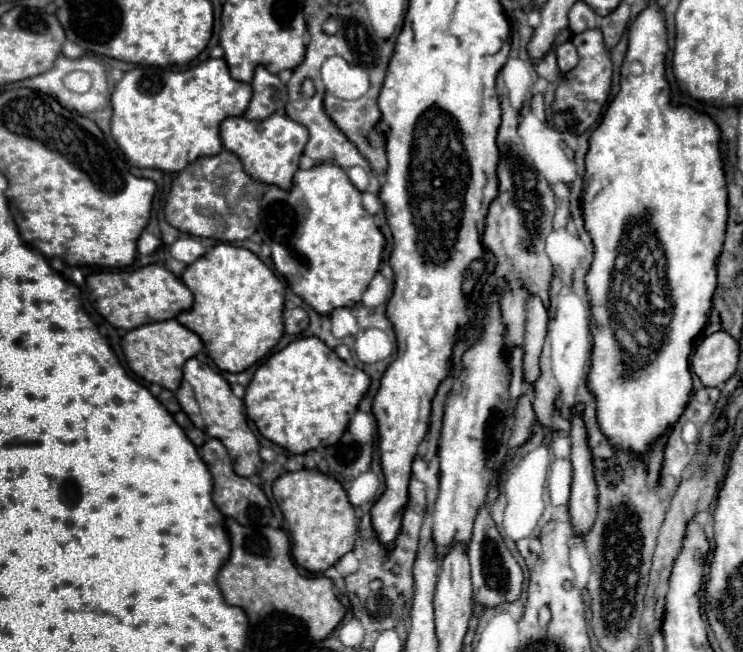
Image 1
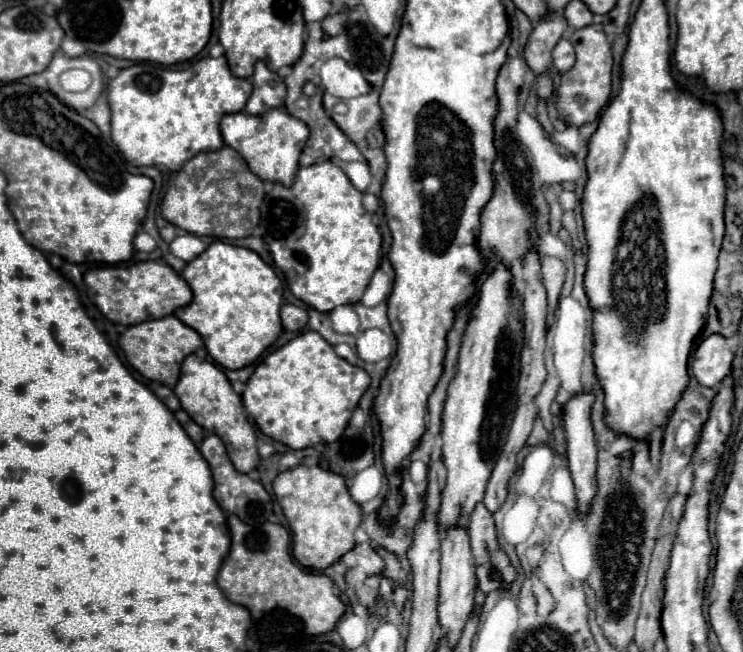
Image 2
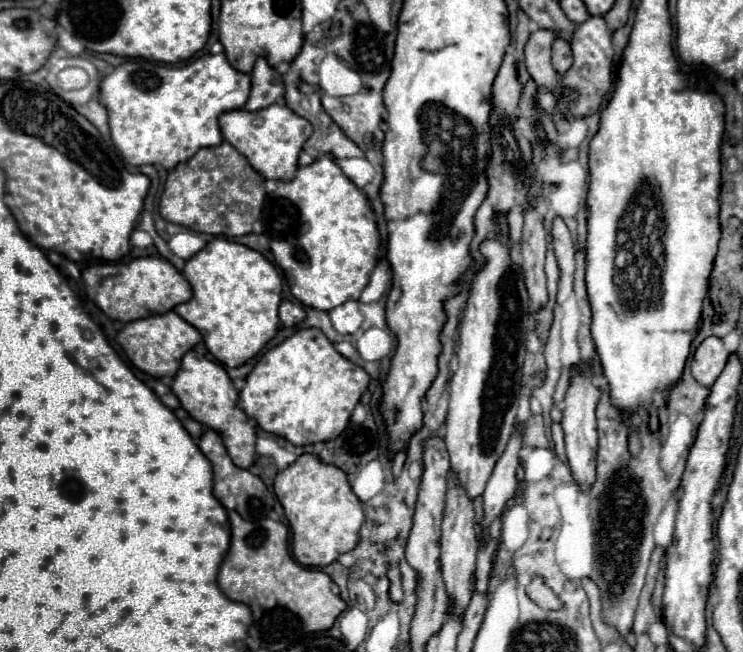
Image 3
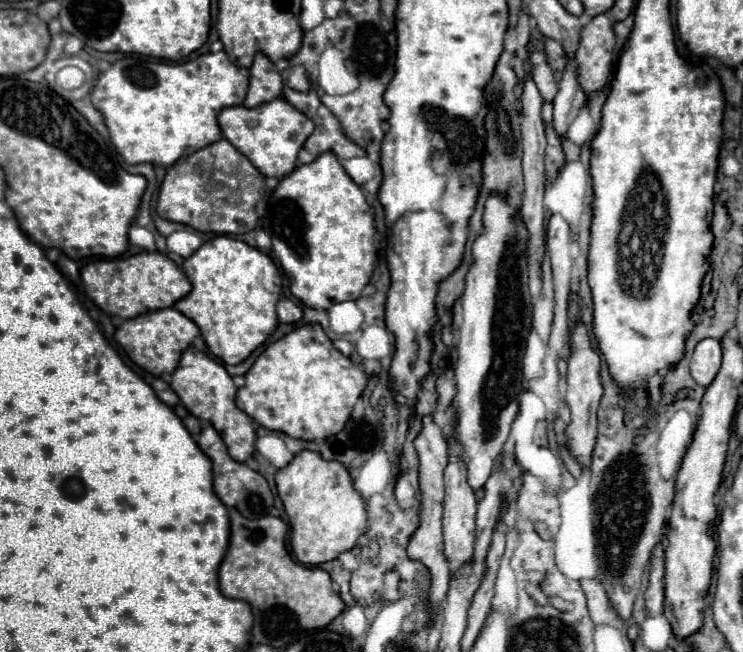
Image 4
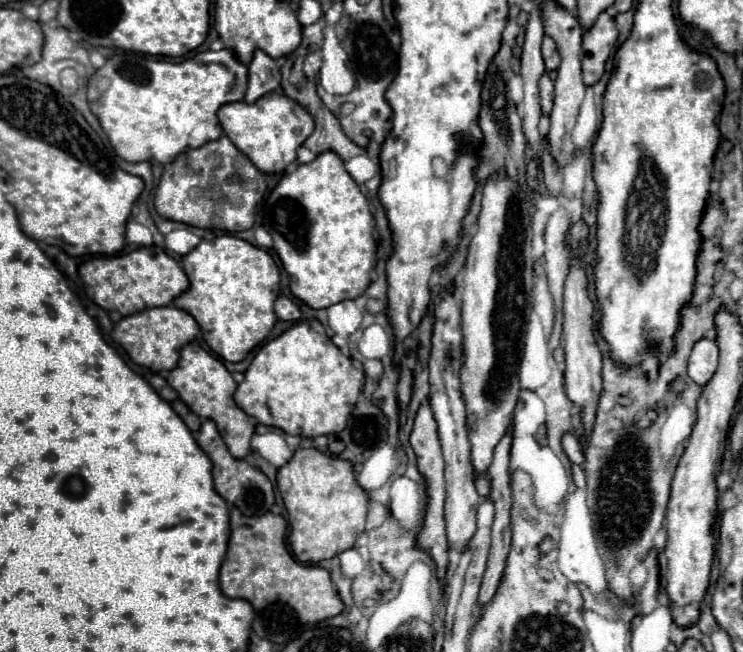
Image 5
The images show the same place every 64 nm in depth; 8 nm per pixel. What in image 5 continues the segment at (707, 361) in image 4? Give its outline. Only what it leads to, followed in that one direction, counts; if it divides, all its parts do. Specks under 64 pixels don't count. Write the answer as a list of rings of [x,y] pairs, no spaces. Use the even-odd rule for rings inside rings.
[[[698,340],[688,358],[688,376],[704,386],[716,372],[718,366],[718,346],[714,340]]]

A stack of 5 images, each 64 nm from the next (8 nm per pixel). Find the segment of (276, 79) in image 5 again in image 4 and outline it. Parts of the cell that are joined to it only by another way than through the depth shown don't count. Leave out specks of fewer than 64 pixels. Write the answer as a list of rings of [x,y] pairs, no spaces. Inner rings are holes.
[[[258,52],[254,58],[254,64],[250,66],[250,88],[248,88],[244,106],[254,108],[262,102],[280,98],[282,88],[284,88],[284,80],[280,72],[274,68],[274,62],[270,62],[268,56]]]

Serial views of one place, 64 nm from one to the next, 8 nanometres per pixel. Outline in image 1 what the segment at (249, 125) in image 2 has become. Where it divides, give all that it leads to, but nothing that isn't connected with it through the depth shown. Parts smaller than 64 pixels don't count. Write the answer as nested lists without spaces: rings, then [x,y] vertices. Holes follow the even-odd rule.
[[[278,112],[264,120],[230,116],[220,124],[220,136],[224,148],[234,152],[242,160],[244,170],[252,178],[264,184],[276,184],[284,190],[292,186],[292,176],[298,170],[298,160],[308,142],[308,130],[302,124],[290,120],[286,114],[278,114]]]

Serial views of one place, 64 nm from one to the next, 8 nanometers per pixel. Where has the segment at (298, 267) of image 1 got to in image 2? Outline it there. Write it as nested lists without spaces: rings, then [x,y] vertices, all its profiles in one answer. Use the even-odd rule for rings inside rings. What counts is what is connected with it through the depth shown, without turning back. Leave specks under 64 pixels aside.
[[[322,160],[308,168],[298,168],[294,184],[288,188],[274,184],[272,192],[266,194],[262,202],[260,228],[264,242],[272,252],[274,264],[288,276],[292,294],[318,312],[330,312],[342,304],[356,304],[378,268],[382,236],[372,224],[370,212],[364,210],[362,196],[364,194],[352,186],[340,166],[330,160]]]

